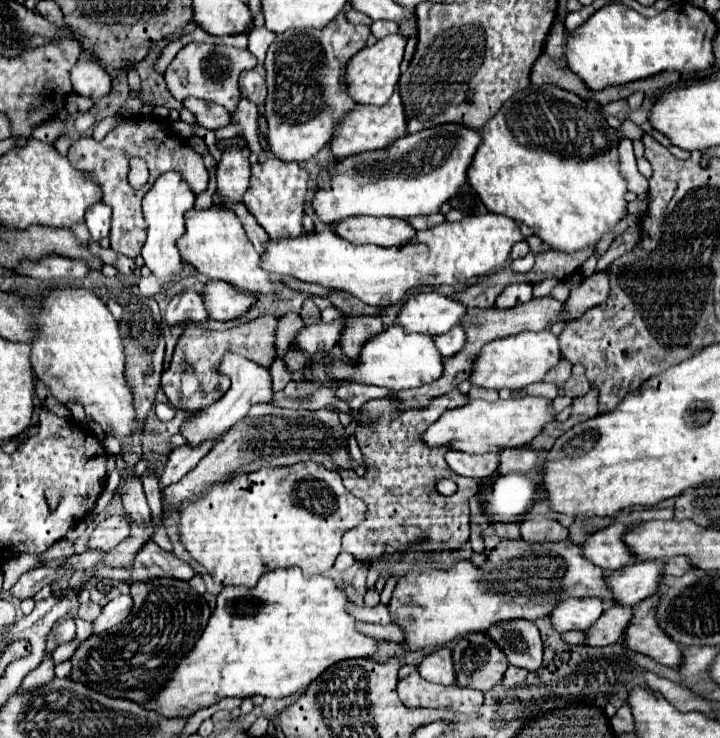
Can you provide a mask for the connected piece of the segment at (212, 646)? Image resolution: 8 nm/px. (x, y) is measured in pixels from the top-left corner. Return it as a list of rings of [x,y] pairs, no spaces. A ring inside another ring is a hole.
[[[291,568],[291,570],[273,570],[269,574],[265,574],[259,584],[255,588],[247,588],[247,586],[225,586],[221,590],[221,594],[217,596],[217,606],[215,606],[215,612],[211,614],[209,622],[207,622],[207,628],[203,630],[201,638],[197,640],[197,644],[193,646],[193,650],[179,662],[179,666],[175,668],[175,674],[171,674],[167,686],[163,690],[159,690],[159,694],[155,694],[155,698],[151,698],[151,702],[145,704],[147,710],[155,710],[157,714],[161,716],[167,716],[167,718],[179,718],[179,716],[189,716],[201,708],[207,708],[207,706],[213,706],[217,704],[221,698],[247,698],[247,696],[265,696],[265,698],[285,698],[285,696],[291,696],[295,694],[297,690],[301,688],[307,688],[319,674],[323,674],[323,670],[327,670],[329,666],[333,666],[335,662],[339,660],[349,660],[349,658],[367,658],[371,656],[375,650],[377,650],[377,642],[369,636],[363,636],[357,632],[355,628],[355,622],[353,616],[349,616],[345,612],[345,604],[349,602],[349,596],[343,594],[331,578],[327,576],[303,576],[299,568]]]

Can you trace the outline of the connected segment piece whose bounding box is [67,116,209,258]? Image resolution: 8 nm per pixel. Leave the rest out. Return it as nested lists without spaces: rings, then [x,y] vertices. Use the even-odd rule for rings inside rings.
[[[137,116],[137,120],[135,118],[127,120],[123,126],[117,126],[115,130],[111,130],[101,142],[93,140],[93,138],[79,138],[69,148],[67,158],[77,170],[87,172],[91,176],[91,180],[101,186],[103,202],[113,208],[113,222],[111,222],[111,234],[109,234],[111,248],[129,258],[137,258],[146,241],[147,225],[143,212],[141,212],[141,200],[143,200],[145,192],[151,188],[151,184],[155,182],[155,178],[159,178],[159,174],[169,172],[169,170],[179,172],[181,176],[187,178],[187,182],[195,194],[205,192],[207,184],[209,184],[209,174],[203,164],[203,156],[199,156],[183,138],[171,134],[167,130],[167,126],[163,126],[157,118],[151,118],[151,116],[147,116],[147,118]],[[131,156],[143,158],[147,162],[149,174],[151,174],[149,182],[139,190],[131,188],[127,182]]]

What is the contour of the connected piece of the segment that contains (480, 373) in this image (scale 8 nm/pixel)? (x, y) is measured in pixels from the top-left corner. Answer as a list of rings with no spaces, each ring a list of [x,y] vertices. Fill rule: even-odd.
[[[551,330],[541,332],[521,332],[515,336],[507,336],[483,346],[479,358],[475,358],[475,370],[471,370],[471,384],[485,390],[519,390],[529,384],[541,382],[545,374],[557,366],[561,358],[559,340],[551,334]]]

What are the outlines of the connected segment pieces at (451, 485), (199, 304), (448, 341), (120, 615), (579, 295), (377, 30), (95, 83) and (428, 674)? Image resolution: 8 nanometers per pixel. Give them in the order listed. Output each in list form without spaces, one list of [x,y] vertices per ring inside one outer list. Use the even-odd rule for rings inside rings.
[[[443,478],[443,480],[437,480],[437,482],[435,482],[435,490],[437,490],[441,496],[453,496],[453,494],[457,492],[457,484],[455,484],[453,480]]]
[[[185,290],[177,296],[173,296],[167,306],[167,312],[165,312],[165,320],[169,326],[179,324],[179,322],[187,320],[189,316],[191,316],[191,322],[205,322],[211,318],[207,314],[203,294],[199,294],[195,290]]]
[[[455,326],[447,334],[435,336],[435,346],[437,346],[439,354],[443,354],[445,358],[457,354],[465,346],[465,330],[461,326]]]
[[[125,594],[125,596],[117,596],[115,600],[107,602],[101,610],[101,614],[97,616],[97,620],[93,622],[93,630],[91,634],[101,634],[103,630],[109,630],[111,626],[123,622],[127,618],[127,614],[131,612],[131,596]]]
[[[597,272],[589,278],[585,278],[577,288],[571,290],[565,306],[567,310],[563,310],[563,314],[569,314],[567,318],[559,318],[559,322],[569,322],[575,318],[581,318],[581,314],[585,314],[589,308],[605,302],[609,296],[609,278],[605,272]]]
[[[377,20],[371,24],[371,32],[375,38],[385,38],[389,34],[397,34],[399,26],[395,22],[387,22],[387,20]]]
[[[93,60],[77,62],[71,70],[71,82],[73,90],[79,96],[87,96],[95,102],[99,102],[103,96],[111,92],[111,76],[101,64]]]
[[[447,646],[431,652],[429,656],[423,658],[423,662],[419,664],[417,672],[429,680],[429,682],[437,682],[437,684],[445,684],[445,686],[455,686],[455,670],[453,670],[453,660],[451,660],[451,650]]]

